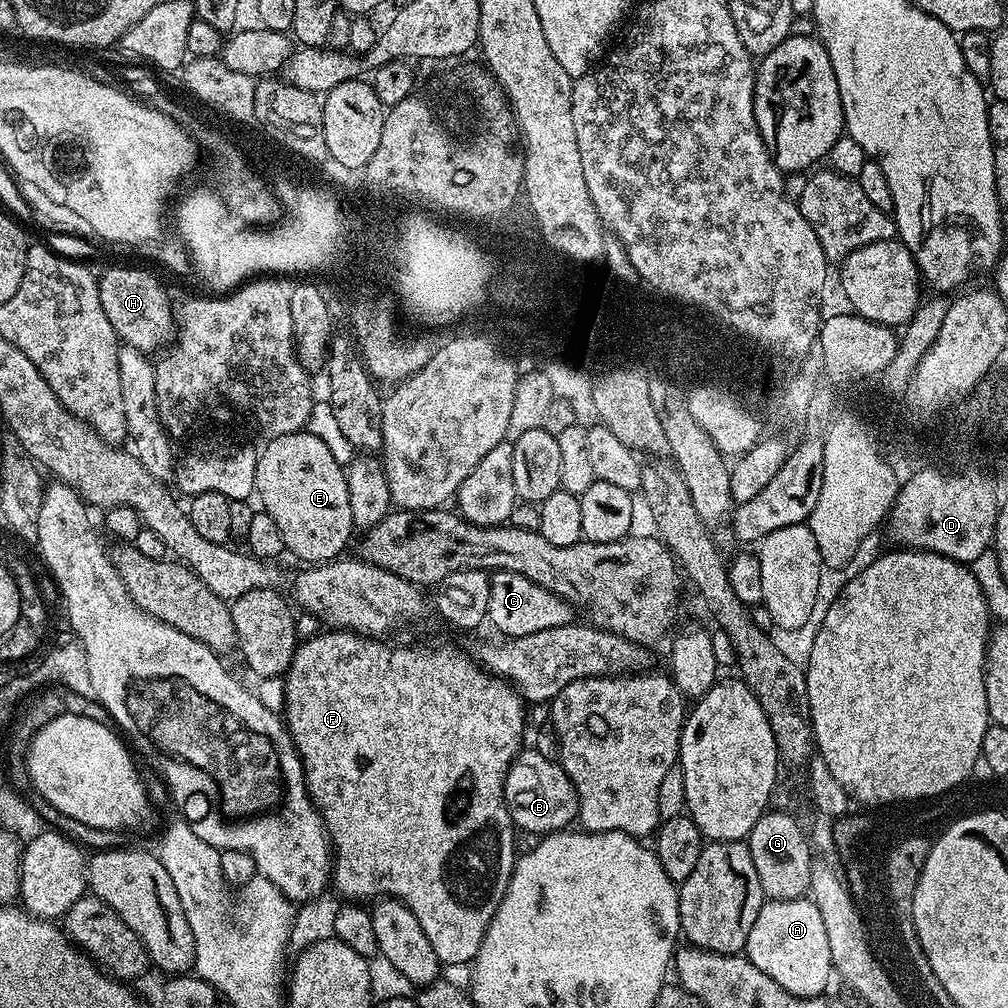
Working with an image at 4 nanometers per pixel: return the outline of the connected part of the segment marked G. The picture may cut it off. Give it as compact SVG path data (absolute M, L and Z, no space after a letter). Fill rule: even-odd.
M765 811L746 837L750 858L754 858L754 870L758 870L758 882L762 882L768 900L799 900L809 895L812 886L812 848L803 826L792 815L791 811Z

